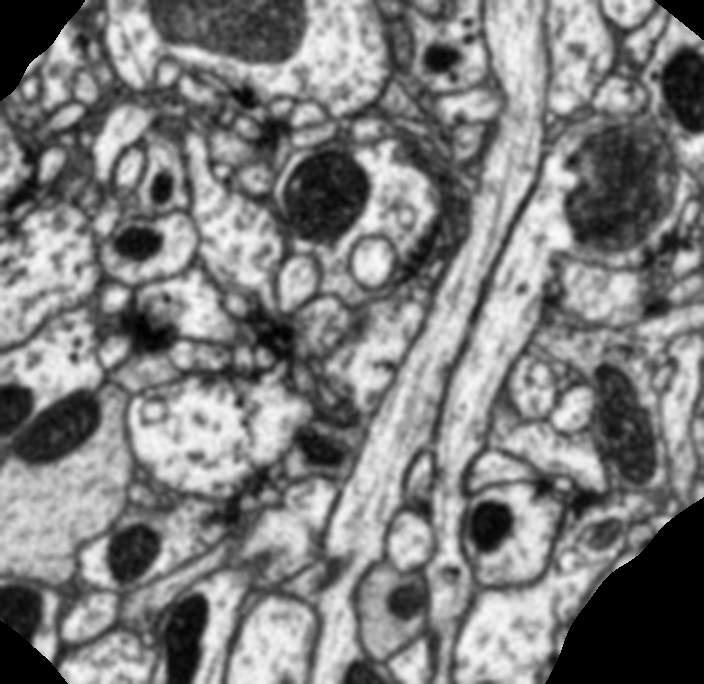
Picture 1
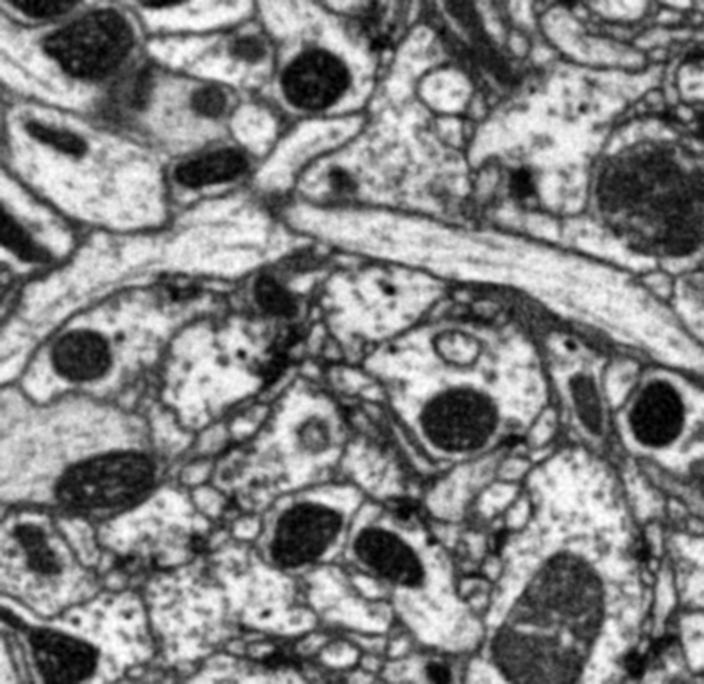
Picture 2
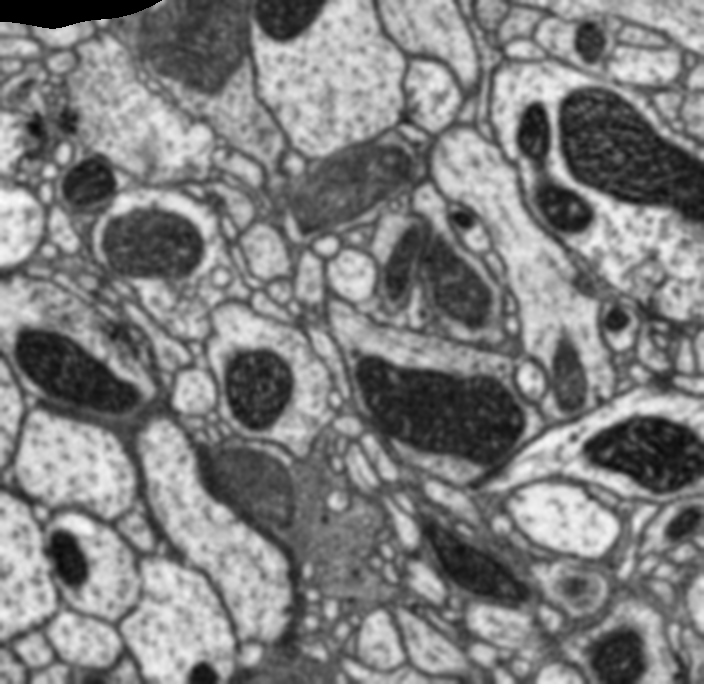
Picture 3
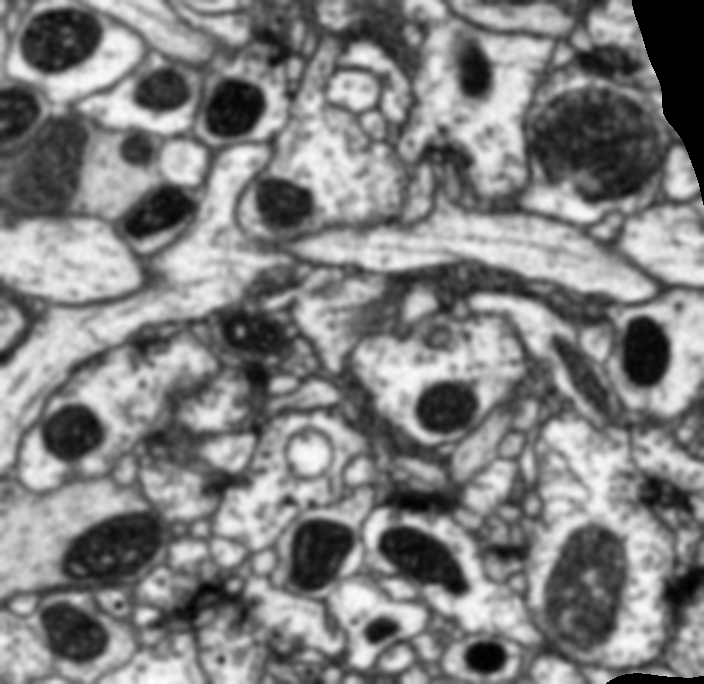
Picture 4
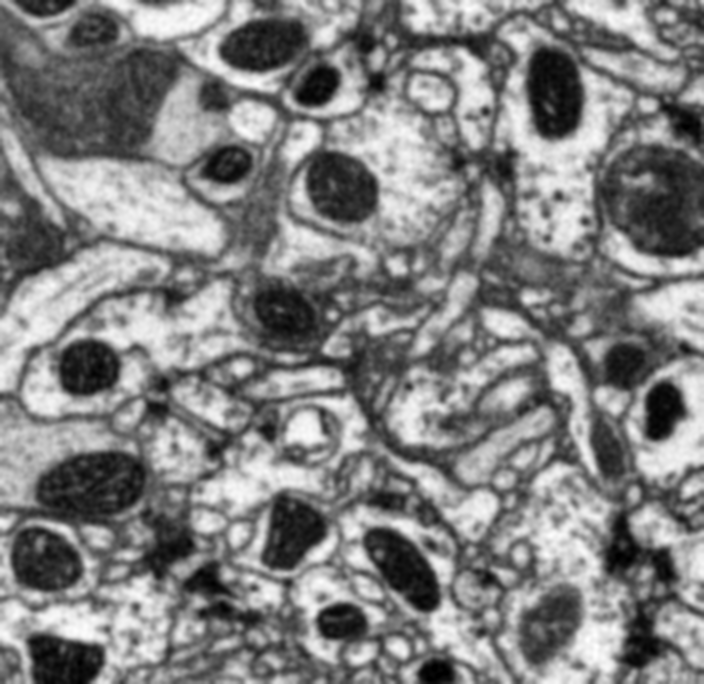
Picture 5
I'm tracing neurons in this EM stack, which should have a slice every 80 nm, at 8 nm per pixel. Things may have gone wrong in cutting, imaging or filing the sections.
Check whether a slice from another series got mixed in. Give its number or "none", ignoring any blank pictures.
3

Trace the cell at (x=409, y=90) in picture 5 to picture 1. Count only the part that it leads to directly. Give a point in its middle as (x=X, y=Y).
(x=570, y=413)

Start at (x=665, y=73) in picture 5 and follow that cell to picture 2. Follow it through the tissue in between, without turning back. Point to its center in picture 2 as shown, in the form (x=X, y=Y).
(x=564, y=33)

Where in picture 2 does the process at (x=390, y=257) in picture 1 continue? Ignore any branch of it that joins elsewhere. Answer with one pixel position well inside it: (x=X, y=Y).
(x=461, y=349)

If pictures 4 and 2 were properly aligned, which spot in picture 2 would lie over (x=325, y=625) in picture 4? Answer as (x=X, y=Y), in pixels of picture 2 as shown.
(x=287, y=606)

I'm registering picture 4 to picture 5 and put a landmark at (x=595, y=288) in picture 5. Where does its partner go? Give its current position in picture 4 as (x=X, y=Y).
(x=552, y=246)

